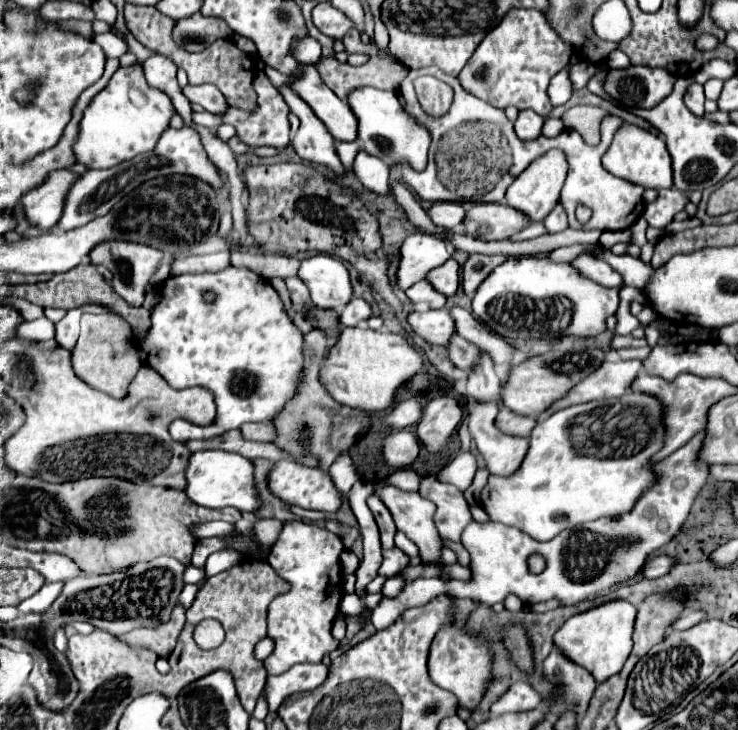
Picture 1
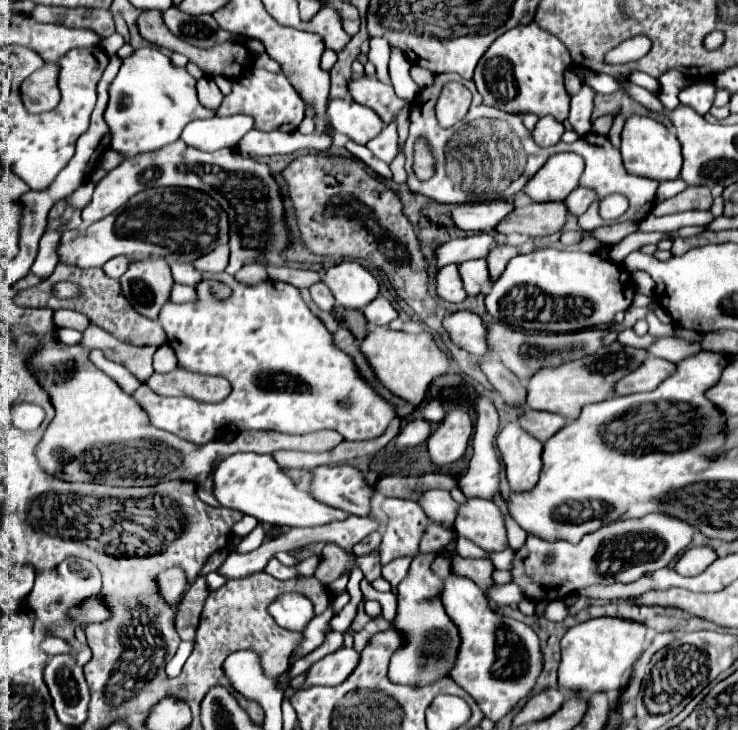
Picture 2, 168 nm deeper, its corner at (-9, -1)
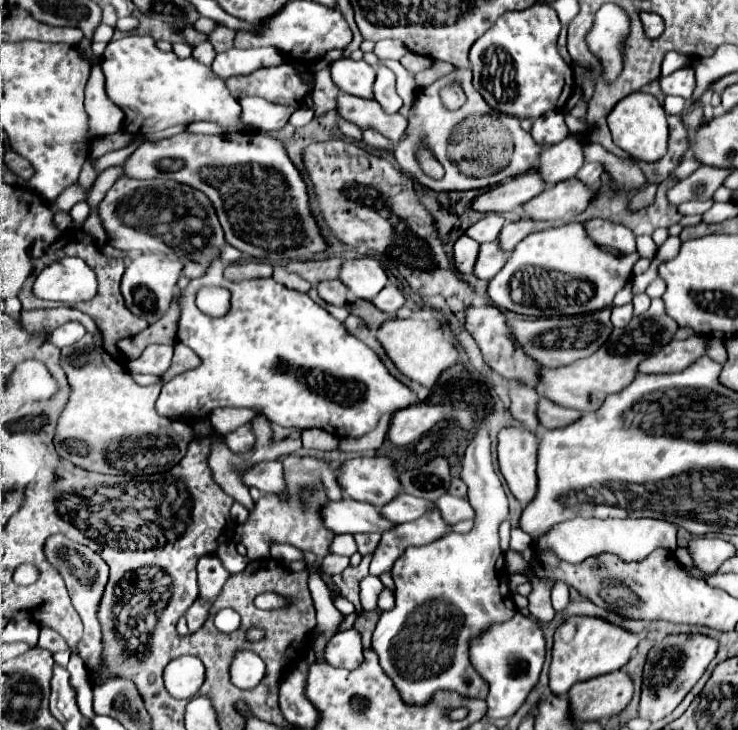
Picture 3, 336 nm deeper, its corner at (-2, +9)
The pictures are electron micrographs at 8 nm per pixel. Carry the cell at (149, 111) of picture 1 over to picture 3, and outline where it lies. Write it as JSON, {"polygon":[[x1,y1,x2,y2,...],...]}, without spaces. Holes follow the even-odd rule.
{"polygon":[[125,35,123,39,111,41,101,57,101,69,105,75,105,91,109,93,109,99,127,115,125,131,129,135,135,133,151,133,151,131,163,131,167,127,179,125,179,123,191,123,191,121,215,121,223,127,229,125,241,125,239,121,239,103,233,99,223,83,223,79,215,77,209,67,197,63,193,57,179,59,175,53,165,53,157,47,157,41,153,37,145,35]]}

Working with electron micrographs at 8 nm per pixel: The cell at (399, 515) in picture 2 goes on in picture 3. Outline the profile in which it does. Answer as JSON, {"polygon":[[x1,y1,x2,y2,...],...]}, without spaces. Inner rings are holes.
{"polygon":[[431,509,425,517,419,517,411,523,395,525,381,535,381,541,373,553,371,561,371,575,381,575,383,571,391,571,395,559,409,547,409,545,425,545,449,531,447,523,441,519,439,511]]}

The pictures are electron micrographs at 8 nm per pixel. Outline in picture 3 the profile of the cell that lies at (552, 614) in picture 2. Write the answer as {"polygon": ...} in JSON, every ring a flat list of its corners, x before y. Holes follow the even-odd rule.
{"polygon":[[557,581,551,589,551,603,553,603,553,609,555,611,563,611,569,603,569,587,561,581]]}

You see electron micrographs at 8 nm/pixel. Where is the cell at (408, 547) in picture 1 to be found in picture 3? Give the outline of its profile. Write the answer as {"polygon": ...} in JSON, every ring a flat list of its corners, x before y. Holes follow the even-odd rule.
{"polygon":[[443,495,435,501,441,517,445,519,445,523,449,527,453,527,455,523,459,523,461,519,473,519,473,509,469,505,467,499,459,499,459,497,451,497,451,495]]}

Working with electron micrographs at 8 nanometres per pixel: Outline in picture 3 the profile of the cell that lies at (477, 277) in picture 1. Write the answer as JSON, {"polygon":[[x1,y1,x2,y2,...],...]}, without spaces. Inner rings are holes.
{"polygon":[[525,219,525,221,519,221,519,223,507,223,501,229,497,243,501,245,501,249,505,249,505,253,511,253,513,247,533,231,539,231,539,223,535,223,531,219]]}

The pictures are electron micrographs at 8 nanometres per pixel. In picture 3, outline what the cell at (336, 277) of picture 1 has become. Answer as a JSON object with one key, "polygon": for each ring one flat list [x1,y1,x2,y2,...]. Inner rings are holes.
{"polygon":[[357,257,343,261,339,279,359,299,373,299,387,283,385,271,373,257]]}

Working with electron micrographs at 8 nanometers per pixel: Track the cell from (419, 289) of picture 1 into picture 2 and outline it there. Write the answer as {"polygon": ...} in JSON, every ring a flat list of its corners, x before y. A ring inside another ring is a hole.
{"polygon":[[450,263,438,271,436,289,438,289,438,295,446,301,460,303,462,299,466,299,466,291,458,273,458,263]]}

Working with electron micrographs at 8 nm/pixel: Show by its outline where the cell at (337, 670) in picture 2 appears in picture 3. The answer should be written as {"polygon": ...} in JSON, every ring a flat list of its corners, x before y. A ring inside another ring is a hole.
{"polygon":[[349,629,345,633,337,633,329,639,323,661,331,667,343,667,343,669,355,669,363,661,363,645,361,637,355,629]]}

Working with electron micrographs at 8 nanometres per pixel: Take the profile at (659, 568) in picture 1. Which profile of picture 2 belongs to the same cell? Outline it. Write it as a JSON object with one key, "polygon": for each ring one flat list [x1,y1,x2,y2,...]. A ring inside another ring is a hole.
{"polygon":[[690,547,676,563,676,571,682,575,700,575,718,559,712,547]]}

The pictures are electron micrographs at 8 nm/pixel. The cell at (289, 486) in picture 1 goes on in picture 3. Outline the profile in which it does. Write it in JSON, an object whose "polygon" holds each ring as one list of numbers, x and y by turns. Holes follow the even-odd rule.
{"polygon":[[387,457,347,459,337,471,337,483,347,497,369,503,377,509,401,491,401,485,393,473,393,461]]}

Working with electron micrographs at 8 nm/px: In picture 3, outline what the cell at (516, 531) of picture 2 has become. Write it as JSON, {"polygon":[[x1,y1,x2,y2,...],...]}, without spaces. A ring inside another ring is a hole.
{"polygon":[[519,527,511,529,511,549,521,551,521,549,529,549,529,547,531,547,531,537,525,531,521,531]]}

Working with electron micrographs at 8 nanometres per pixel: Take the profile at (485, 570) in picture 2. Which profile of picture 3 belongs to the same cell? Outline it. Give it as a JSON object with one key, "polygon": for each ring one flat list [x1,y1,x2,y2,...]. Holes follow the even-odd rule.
{"polygon":[[481,423,479,431,475,433,473,441,469,443,463,455,461,479,467,485,467,499,475,511,473,529,465,534,450,531,429,545,411,545,409,549,405,549,405,553,395,561,391,569,395,581,395,607,391,611,381,613,381,619,373,633,373,649,379,655,381,667,393,679,403,701,409,705,425,705,437,689,451,689,467,697,485,699,487,683,471,667,467,643,471,637,479,635,491,623,501,623,515,615,515,603,507,587,509,573,505,569,505,559,497,535,499,523,507,519,507,497,493,469,491,439,485,423]]}

